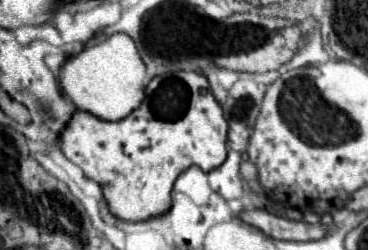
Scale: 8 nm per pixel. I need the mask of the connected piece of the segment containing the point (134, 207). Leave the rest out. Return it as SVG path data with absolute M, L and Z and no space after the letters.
M175 72L153 78L145 88L145 100L127 118L119 122L105 122L89 112L73 112L65 128L59 132L59 150L67 160L77 164L85 178L101 184L109 212L127 222L143 222L165 214L171 208L171 190L177 176L197 166L211 172L227 158L227 122L217 104L209 82L197 72Z

